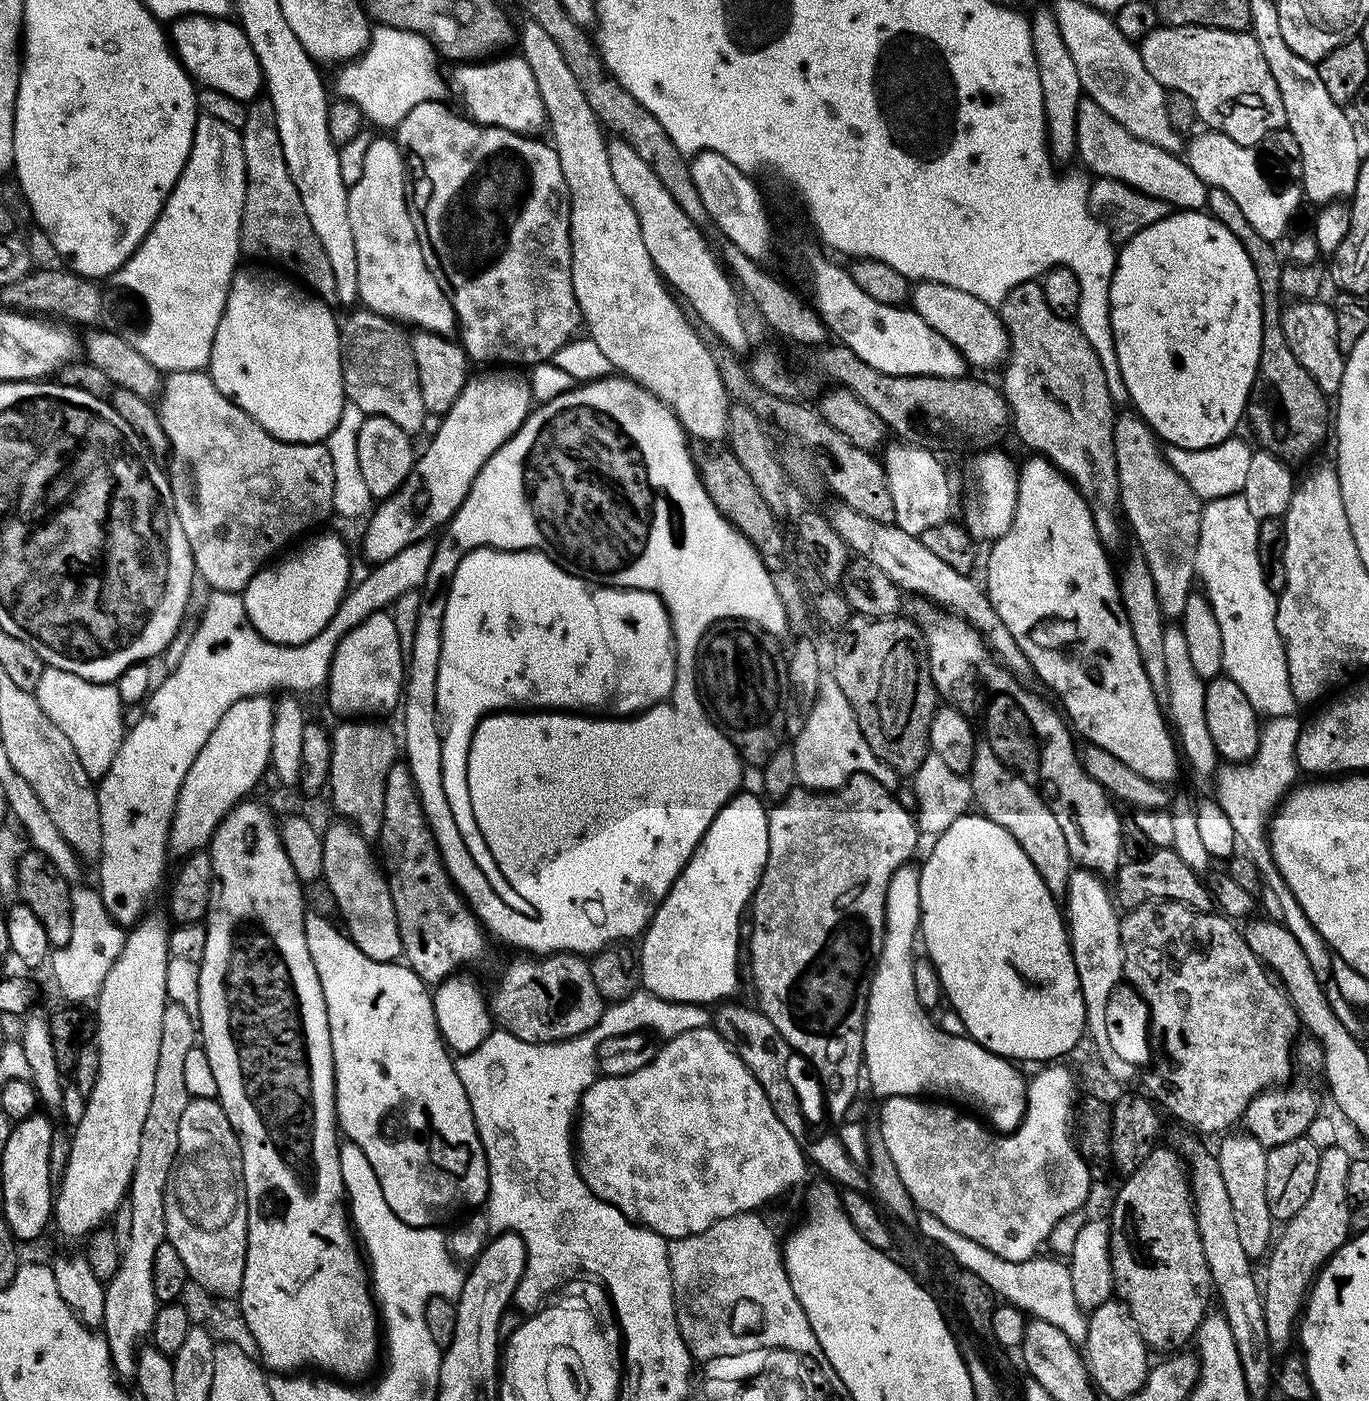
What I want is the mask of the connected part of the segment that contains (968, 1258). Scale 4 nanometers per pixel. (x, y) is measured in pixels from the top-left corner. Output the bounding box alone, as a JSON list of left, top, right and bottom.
[919,1212,1088,1345]

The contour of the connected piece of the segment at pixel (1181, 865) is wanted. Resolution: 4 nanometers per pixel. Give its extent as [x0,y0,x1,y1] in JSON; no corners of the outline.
[1114,848,1214,912]

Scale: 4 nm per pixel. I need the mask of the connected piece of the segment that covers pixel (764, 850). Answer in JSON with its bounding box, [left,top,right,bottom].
[640,792,769,1006]

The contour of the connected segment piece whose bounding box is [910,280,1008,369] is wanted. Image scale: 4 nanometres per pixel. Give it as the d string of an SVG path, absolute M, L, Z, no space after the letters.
M933 280L919 281L911 289L910 307L946 342L950 342L961 352L965 361L976 368L996 368L1008 359L1008 332L1000 320L999 311L993 305L974 298L974 294L966 294L966 290L958 290L954 286L939 284Z

